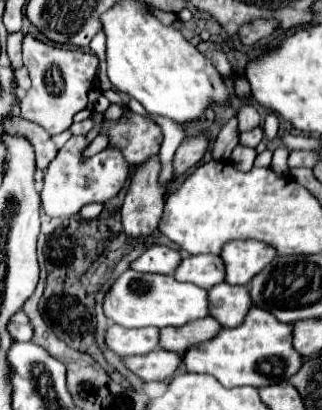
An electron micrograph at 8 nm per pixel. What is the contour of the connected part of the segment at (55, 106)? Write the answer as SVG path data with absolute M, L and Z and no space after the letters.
M31 36L23 42L23 64L33 80L31 90L21 98L21 116L39 124L51 136L61 134L73 122L73 116L87 106L87 92L95 84L99 60L85 50L63 50L43 44Z

